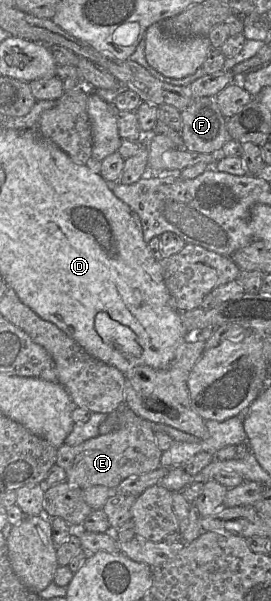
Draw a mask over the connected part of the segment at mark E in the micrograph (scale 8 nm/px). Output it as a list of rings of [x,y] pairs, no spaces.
[[[123,405],[115,411],[119,414],[119,425],[114,431],[100,434],[77,446],[70,446],[64,443],[61,447],[57,448],[55,465],[65,470],[67,483],[77,486],[82,490],[97,485],[114,489],[121,481],[130,476],[139,476],[161,467],[162,450],[157,446],[151,422],[135,414],[127,405]]]

